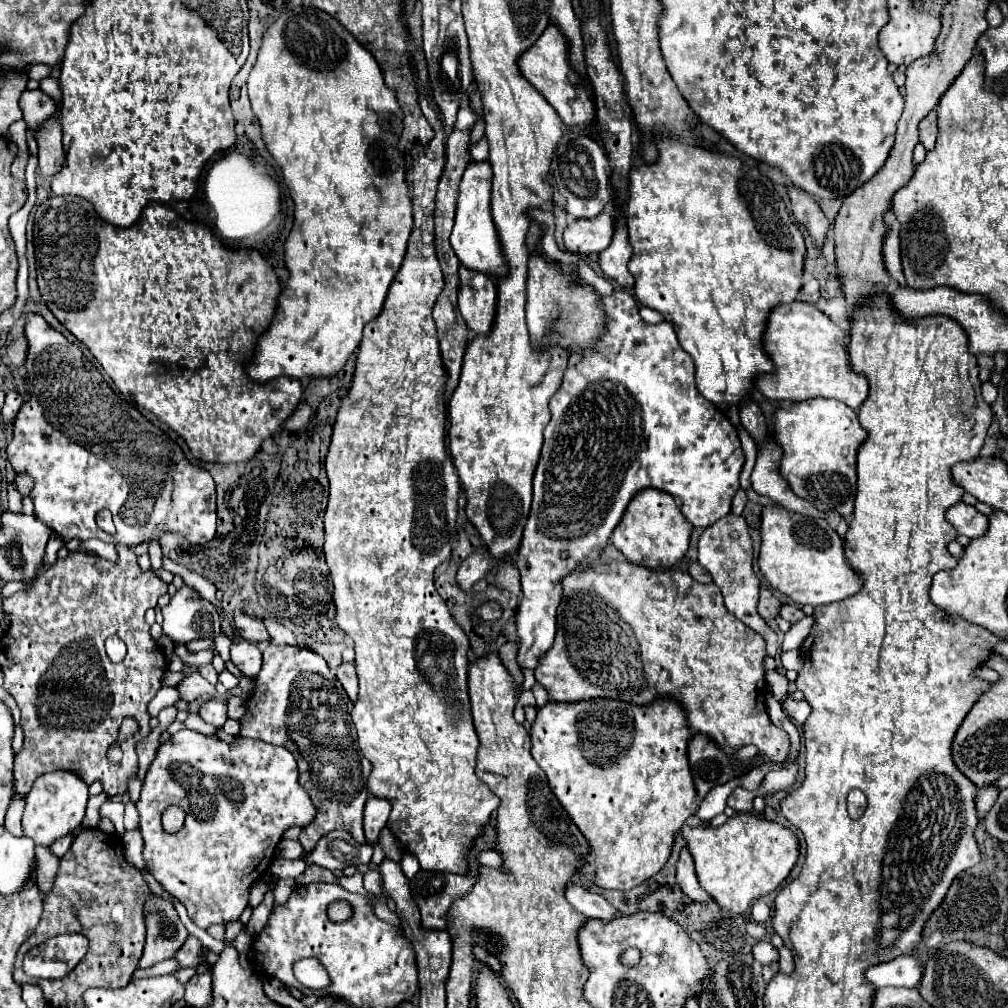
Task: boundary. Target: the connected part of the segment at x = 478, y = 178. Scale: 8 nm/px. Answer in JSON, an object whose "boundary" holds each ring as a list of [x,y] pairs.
{"boundary":[[[472,161],[462,177],[460,183],[460,197],[458,197],[458,209],[456,209],[456,221],[454,221],[454,229],[450,235],[450,243],[452,249],[456,251],[458,259],[474,269],[474,271],[482,271],[482,273],[496,273],[496,275],[504,275],[506,273],[506,261],[502,257],[502,249],[500,249],[500,241],[498,241],[498,233],[490,215],[490,187],[492,187],[492,167],[490,161]]]}

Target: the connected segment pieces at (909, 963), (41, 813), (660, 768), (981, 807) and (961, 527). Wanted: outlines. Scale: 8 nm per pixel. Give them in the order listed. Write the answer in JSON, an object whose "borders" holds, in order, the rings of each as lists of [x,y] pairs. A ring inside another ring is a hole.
{"borders":[[[[900,955],[892,961],[868,969],[866,979],[876,987],[916,987],[922,977],[920,959],[916,955]]],[[[44,773],[40,775],[28,797],[26,797],[26,809],[22,817],[22,829],[24,835],[34,839],[36,845],[50,847],[56,839],[62,839],[70,835],[84,819],[86,813],[86,801],[88,801],[88,785],[80,781],[74,773]]],[[[660,697],[660,701],[652,701],[648,705],[634,705],[634,703],[628,705],[626,701],[620,701],[620,699],[590,699],[590,701],[576,701],[576,703],[550,701],[550,703],[546,703],[538,711],[536,721],[532,723],[532,733],[530,733],[532,735],[532,757],[536,759],[536,763],[546,773],[548,785],[550,785],[552,793],[556,795],[556,799],[560,801],[560,805],[568,811],[568,815],[572,817],[572,821],[578,825],[578,829],[588,839],[590,849],[592,849],[592,855],[594,855],[596,885],[598,887],[628,891],[628,889],[632,889],[632,887],[648,881],[648,877],[656,875],[666,865],[666,861],[670,857],[676,831],[698,809],[700,797],[696,793],[694,779],[692,779],[692,771],[690,771],[690,765],[688,765],[688,743],[692,739],[692,731],[688,727],[688,719],[686,719],[684,713],[686,711],[680,705],[680,701],[678,699],[670,699],[670,697]]],[[[986,785],[980,789],[980,793],[976,795],[976,807],[980,817],[984,817],[992,809],[992,805],[996,803],[996,797],[998,797],[998,789],[994,785]]],[[[956,503],[946,511],[948,523],[958,531],[958,535],[966,535],[970,539],[982,535],[988,527],[988,519],[978,513],[972,505],[966,503]]]]}

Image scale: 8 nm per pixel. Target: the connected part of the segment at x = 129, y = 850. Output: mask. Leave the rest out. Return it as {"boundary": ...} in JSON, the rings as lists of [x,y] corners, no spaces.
{"boundary":[[[126,831],[122,837],[122,847],[124,847],[124,857],[128,859],[128,863],[132,863],[136,869],[146,869],[144,859],[142,859],[142,835],[140,831]]]}

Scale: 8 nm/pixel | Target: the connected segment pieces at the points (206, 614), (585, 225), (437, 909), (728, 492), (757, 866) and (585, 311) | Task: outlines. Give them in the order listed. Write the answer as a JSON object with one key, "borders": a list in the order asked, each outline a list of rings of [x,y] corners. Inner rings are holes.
{"borders":[[[[182,585],[170,599],[170,605],[162,609],[164,615],[164,633],[174,641],[174,643],[188,643],[192,639],[210,639],[220,633],[220,621],[214,605],[206,599],[202,599],[192,587]]],[[[604,209],[592,219],[576,219],[564,231],[564,245],[572,253],[600,253],[604,251],[614,235],[612,209]]],[[[420,869],[410,881],[412,897],[420,907],[424,929],[446,929],[446,913],[450,905],[464,897],[476,883],[474,875],[462,877],[456,873]]],[[[614,291],[608,297],[600,299],[600,305],[604,309],[604,331],[602,335],[582,351],[578,363],[570,365],[568,371],[564,373],[564,381],[562,387],[558,389],[558,393],[550,399],[550,413],[552,419],[548,423],[548,427],[544,429],[544,445],[542,445],[542,453],[540,453],[540,461],[534,473],[534,499],[532,499],[532,509],[530,509],[530,517],[528,523],[524,527],[524,535],[520,541],[518,551],[514,553],[514,563],[520,571],[522,577],[522,601],[518,605],[518,613],[516,613],[516,633],[518,633],[518,667],[520,669],[530,669],[534,671],[540,665],[540,659],[550,651],[552,643],[554,643],[554,633],[556,633],[556,609],[560,605],[560,581],[572,571],[572,569],[580,569],[580,567],[588,567],[592,563],[600,561],[600,551],[608,545],[608,539],[614,531],[614,527],[618,525],[620,517],[624,515],[630,499],[646,487],[656,487],[662,489],[666,493],[670,493],[672,497],[680,499],[684,503],[684,517],[696,527],[696,529],[706,529],[710,527],[714,521],[718,521],[720,517],[728,515],[732,509],[732,499],[736,495],[736,491],[740,489],[738,477],[740,471],[744,467],[744,453],[740,447],[740,439],[738,439],[738,431],[736,427],[728,421],[728,417],[716,409],[708,399],[700,397],[696,383],[694,383],[694,369],[692,369],[692,359],[688,357],[688,353],[684,353],[684,349],[680,349],[680,343],[676,341],[676,333],[672,329],[672,325],[668,325],[666,321],[650,325],[646,321],[642,321],[642,317],[638,315],[638,303],[632,295],[624,293],[624,291]]],[[[738,811],[722,827],[684,825],[682,837],[694,857],[700,885],[722,909],[738,915],[744,915],[746,909],[762,895],[776,891],[798,861],[796,835],[788,827],[766,817],[756,817],[750,811]]],[[[532,225],[528,233],[528,247],[532,249],[530,269],[528,269],[528,301],[526,301],[526,321],[532,337],[532,345],[536,349],[544,349],[550,345],[562,345],[566,349],[584,349],[592,337],[596,337],[596,329],[600,329],[600,307],[596,305],[596,291],[588,289],[586,283],[572,283],[568,277],[560,275],[556,265],[546,263],[544,257],[536,251],[540,243],[542,229],[540,225]]]]}

